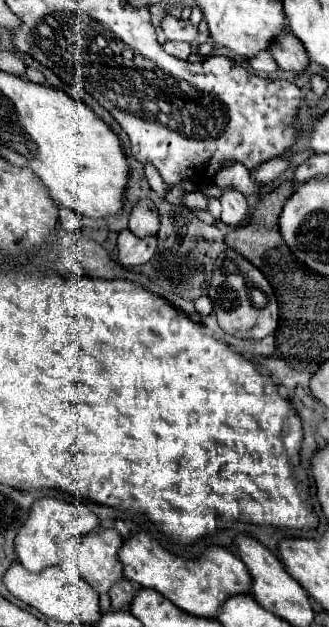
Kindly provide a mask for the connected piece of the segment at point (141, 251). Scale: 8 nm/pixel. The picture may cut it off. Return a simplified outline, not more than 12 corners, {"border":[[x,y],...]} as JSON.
{"border":[[123,230],[117,240],[117,264],[147,264],[155,238],[137,238]]}

